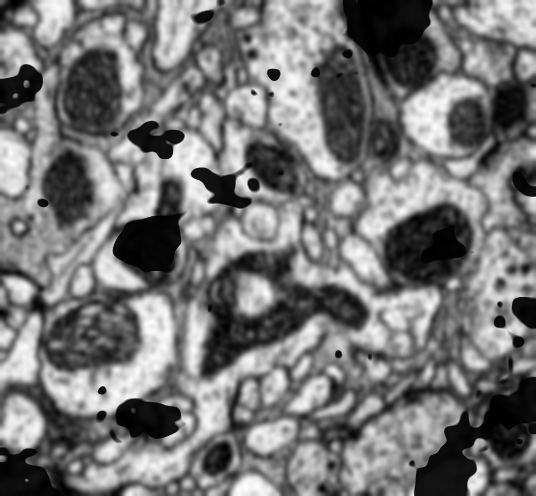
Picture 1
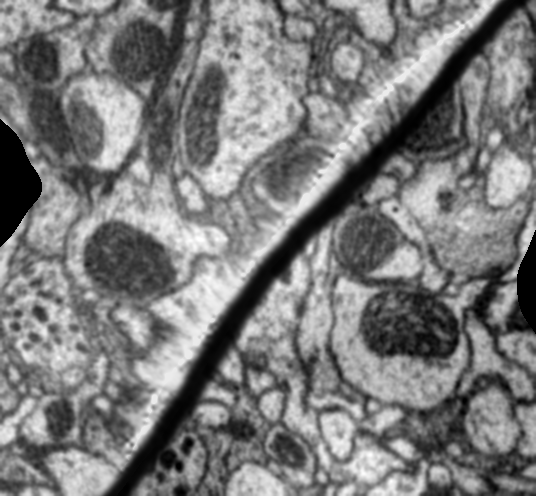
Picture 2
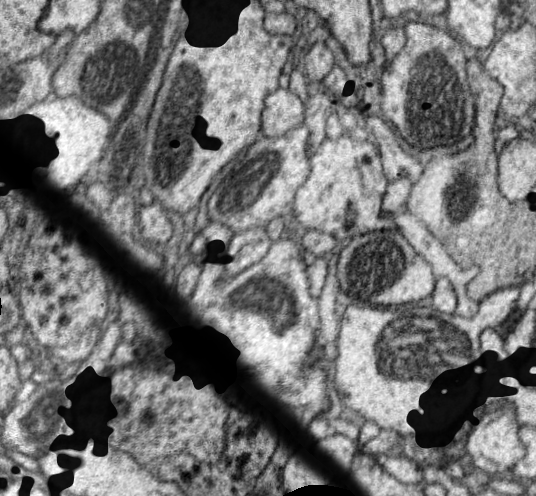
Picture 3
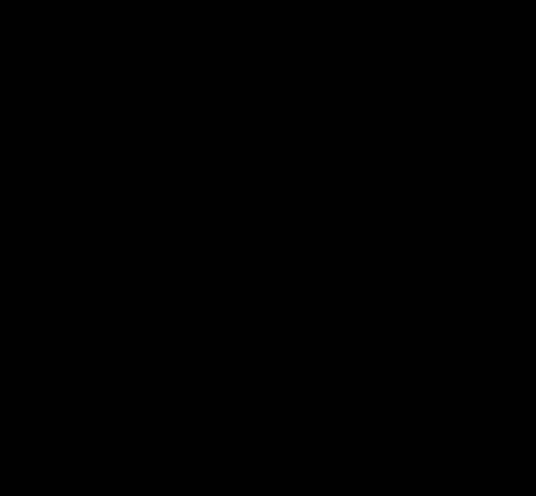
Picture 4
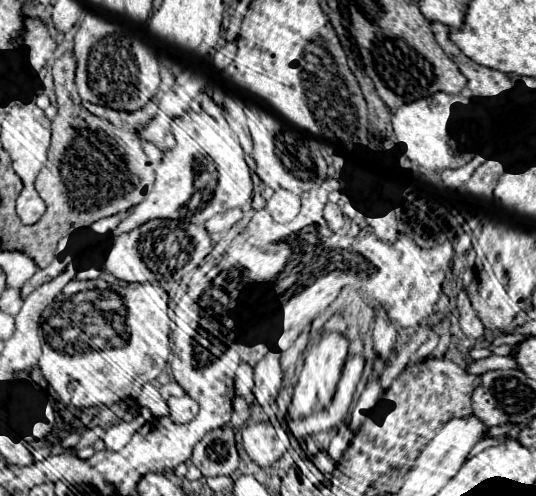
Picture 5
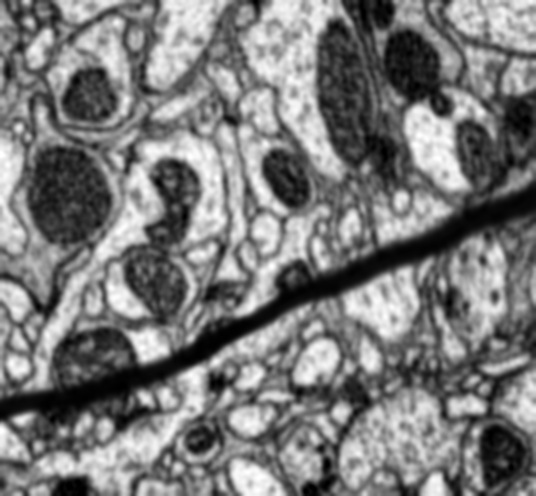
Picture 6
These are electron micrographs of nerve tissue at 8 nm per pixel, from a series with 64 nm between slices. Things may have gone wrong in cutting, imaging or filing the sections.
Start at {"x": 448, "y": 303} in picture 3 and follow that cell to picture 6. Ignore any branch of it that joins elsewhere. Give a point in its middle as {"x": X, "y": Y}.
{"x": 95, "y": 306}

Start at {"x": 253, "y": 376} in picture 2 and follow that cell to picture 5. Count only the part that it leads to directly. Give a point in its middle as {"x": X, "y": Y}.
{"x": 244, "y": 384}

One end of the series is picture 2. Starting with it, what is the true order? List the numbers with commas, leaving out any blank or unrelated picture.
2, 3, 1, 5, 6

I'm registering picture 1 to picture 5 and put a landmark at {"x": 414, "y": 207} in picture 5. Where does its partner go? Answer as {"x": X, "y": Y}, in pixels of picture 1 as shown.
{"x": 397, "y": 247}

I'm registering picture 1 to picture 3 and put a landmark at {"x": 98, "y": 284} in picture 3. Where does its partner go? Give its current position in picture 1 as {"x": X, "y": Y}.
{"x": 467, "y": 313}

